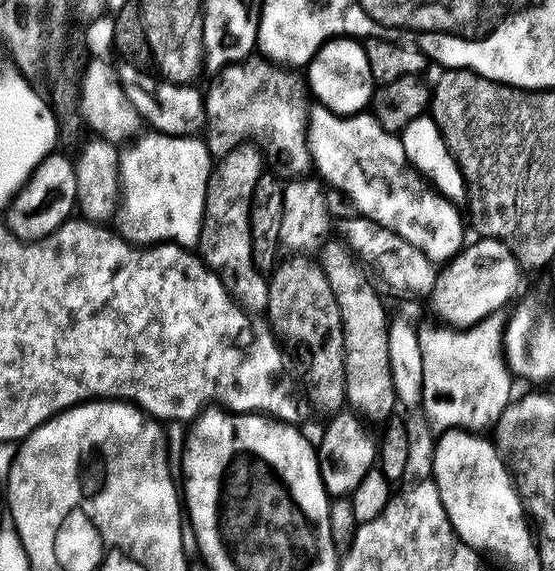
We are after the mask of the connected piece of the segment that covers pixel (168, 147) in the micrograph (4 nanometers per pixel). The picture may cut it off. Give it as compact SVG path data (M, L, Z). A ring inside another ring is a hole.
M143 134L130 147L135 146L131 151L121 152L121 204L116 216L117 230L131 245L177 244L185 249L197 248L215 160L201 138L149 134Z

